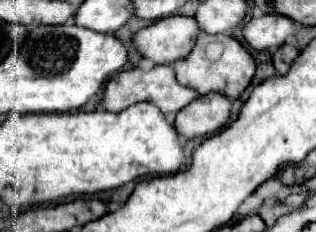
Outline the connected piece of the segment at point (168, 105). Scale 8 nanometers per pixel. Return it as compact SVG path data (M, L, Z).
M163 64L163 66L153 66L151 70L125 70L115 74L105 88L105 98L103 98L103 108L111 110L111 112L119 112L121 108L127 108L131 104L137 102L151 102L155 104L161 112L165 112L167 116L175 116L181 108L185 108L191 100L195 100L199 94L193 88L181 86L175 78L175 70L171 64Z

